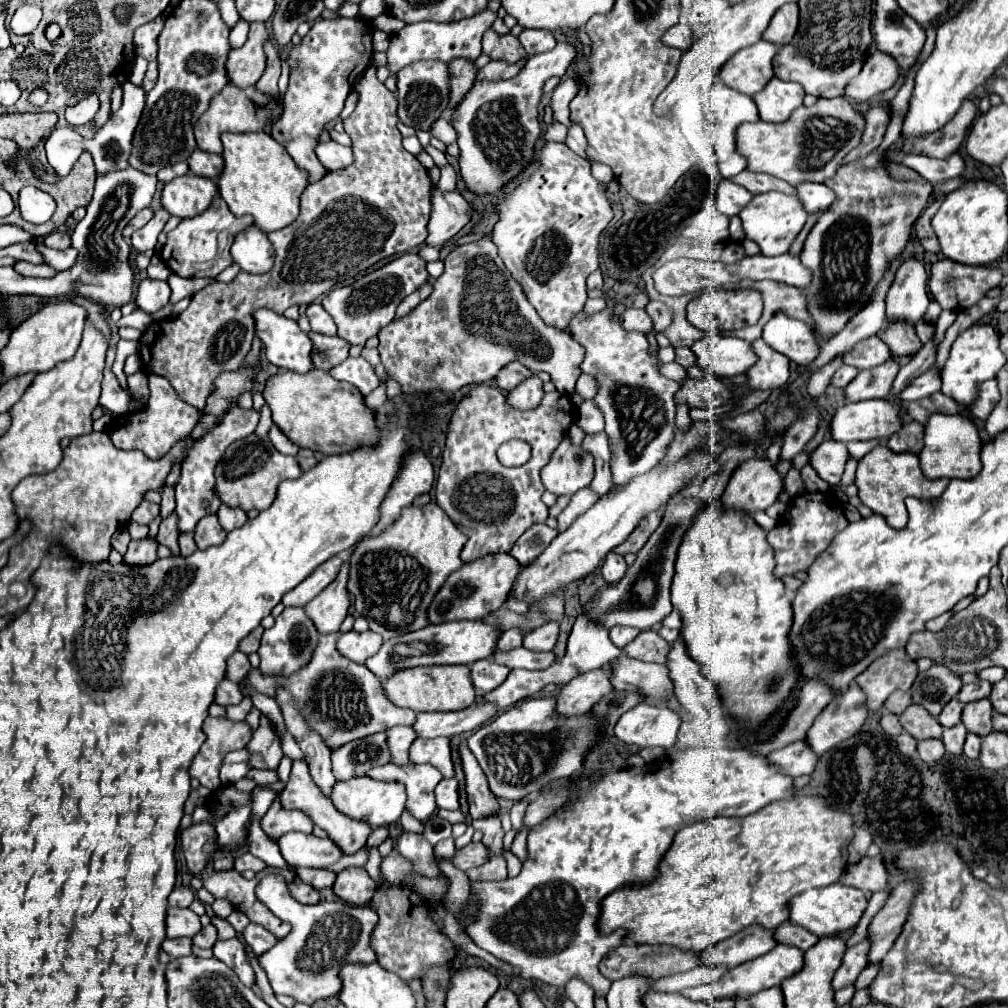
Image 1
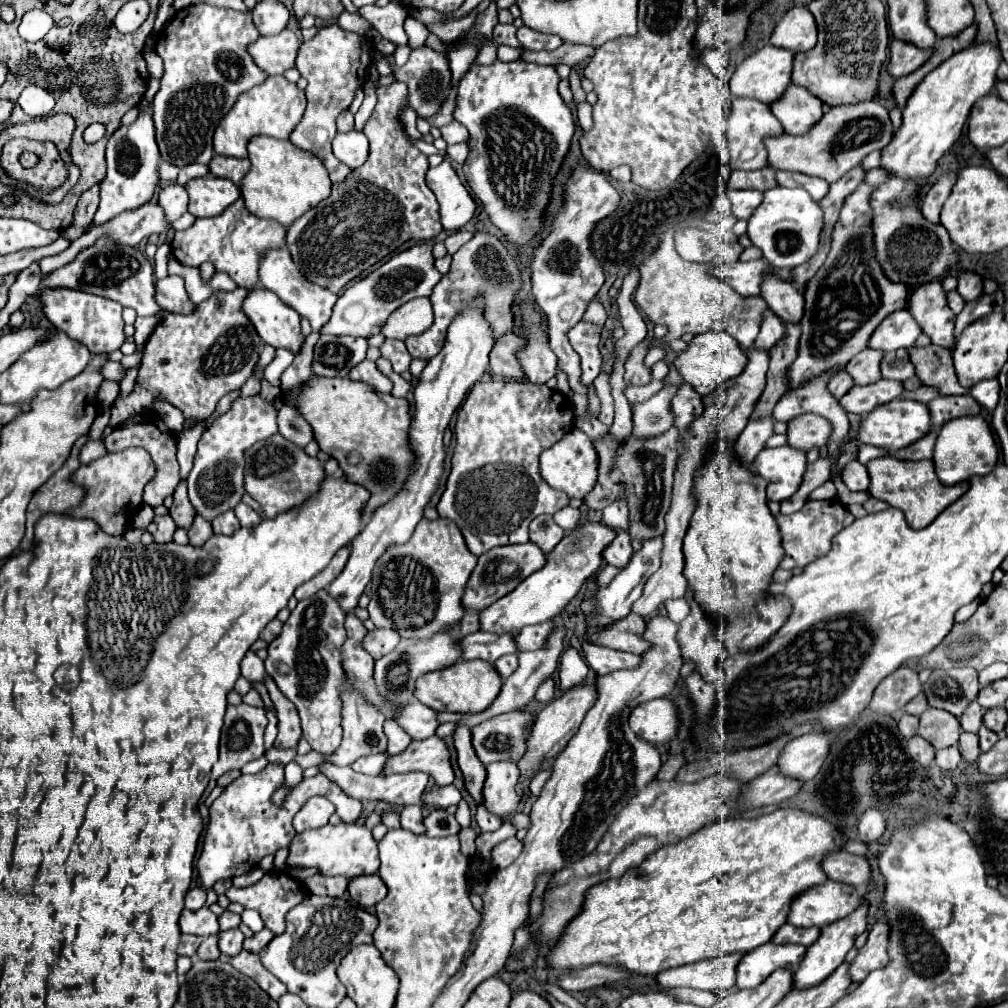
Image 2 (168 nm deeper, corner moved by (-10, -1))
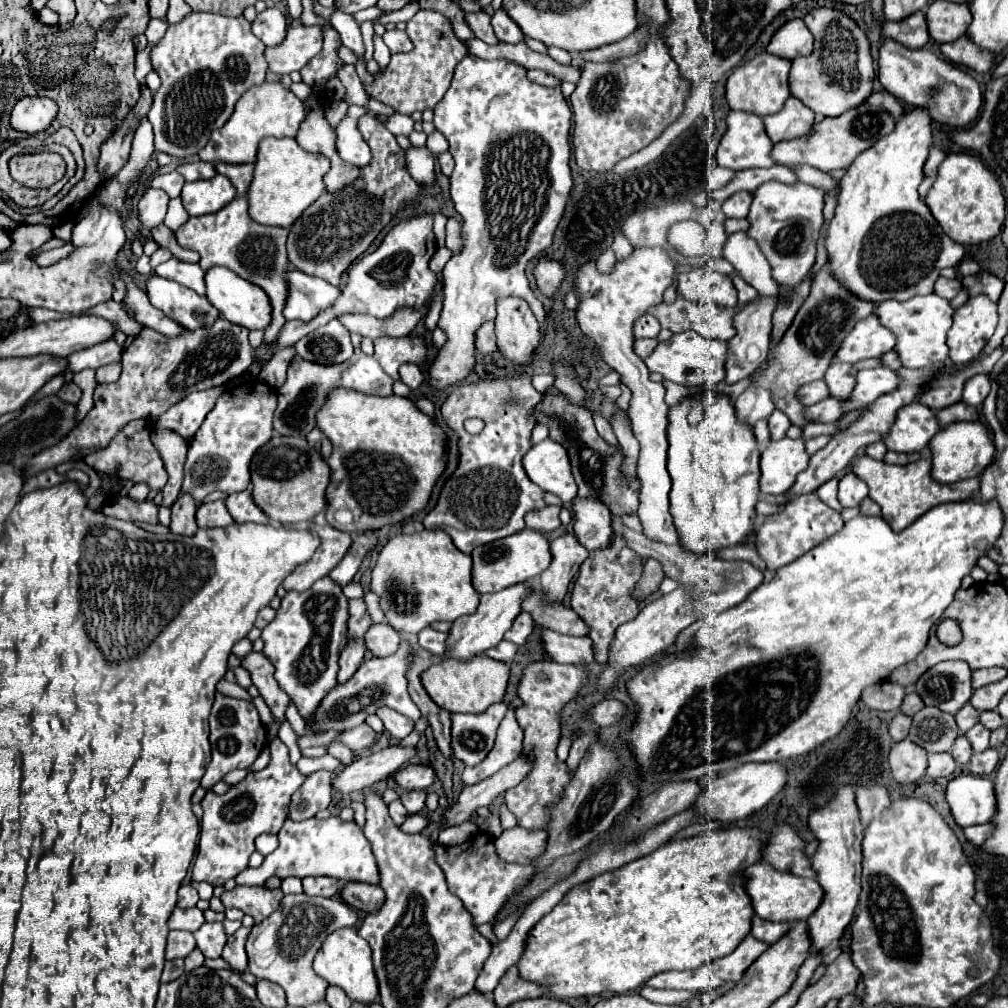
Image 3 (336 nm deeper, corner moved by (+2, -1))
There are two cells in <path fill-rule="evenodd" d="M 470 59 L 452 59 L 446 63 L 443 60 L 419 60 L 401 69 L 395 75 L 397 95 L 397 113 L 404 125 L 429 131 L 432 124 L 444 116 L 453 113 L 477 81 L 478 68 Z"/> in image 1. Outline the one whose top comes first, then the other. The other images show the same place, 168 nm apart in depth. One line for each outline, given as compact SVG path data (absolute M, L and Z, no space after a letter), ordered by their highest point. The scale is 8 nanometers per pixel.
M452 59L447 63L449 73L450 95L446 114L453 113L453 109L460 104L472 88L474 81L477 81L478 68L475 62L470 59Z
M419 60L402 68L395 78L399 120L404 125L429 131L432 124L446 114L448 107L450 86L447 63L443 60Z

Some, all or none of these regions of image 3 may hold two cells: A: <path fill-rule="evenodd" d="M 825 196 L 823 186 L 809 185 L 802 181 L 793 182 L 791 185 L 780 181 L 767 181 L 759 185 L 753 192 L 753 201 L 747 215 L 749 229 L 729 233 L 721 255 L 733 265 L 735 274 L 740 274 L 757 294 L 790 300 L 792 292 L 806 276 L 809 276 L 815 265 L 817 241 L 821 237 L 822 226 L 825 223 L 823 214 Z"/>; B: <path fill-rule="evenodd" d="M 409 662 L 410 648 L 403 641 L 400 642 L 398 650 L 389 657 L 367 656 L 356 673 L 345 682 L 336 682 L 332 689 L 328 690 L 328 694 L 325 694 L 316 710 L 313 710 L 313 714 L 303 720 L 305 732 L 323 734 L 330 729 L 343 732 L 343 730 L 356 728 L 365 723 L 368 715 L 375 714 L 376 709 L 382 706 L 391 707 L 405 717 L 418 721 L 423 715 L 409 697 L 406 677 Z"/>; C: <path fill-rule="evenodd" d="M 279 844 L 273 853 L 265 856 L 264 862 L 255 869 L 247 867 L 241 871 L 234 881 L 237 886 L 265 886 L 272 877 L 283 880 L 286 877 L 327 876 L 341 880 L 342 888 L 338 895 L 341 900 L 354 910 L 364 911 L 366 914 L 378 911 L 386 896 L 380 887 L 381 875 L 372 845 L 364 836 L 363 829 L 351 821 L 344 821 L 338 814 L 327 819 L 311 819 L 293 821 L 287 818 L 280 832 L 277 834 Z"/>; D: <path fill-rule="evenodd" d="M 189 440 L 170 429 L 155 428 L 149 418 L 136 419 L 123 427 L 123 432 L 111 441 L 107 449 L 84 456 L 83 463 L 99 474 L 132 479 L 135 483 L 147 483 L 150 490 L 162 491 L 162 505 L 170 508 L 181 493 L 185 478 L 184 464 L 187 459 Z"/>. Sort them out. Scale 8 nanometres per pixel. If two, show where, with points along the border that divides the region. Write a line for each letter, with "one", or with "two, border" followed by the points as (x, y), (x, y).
A: two, border (747, 231), (757, 243), (769, 264), (770, 274), (776, 284), (778, 296)
B: one
C: two, border (342, 884), (350, 880), (378, 884)
D: two, border (154, 427), (150, 431), (150, 439), (163, 462), (168, 477), (161, 490)

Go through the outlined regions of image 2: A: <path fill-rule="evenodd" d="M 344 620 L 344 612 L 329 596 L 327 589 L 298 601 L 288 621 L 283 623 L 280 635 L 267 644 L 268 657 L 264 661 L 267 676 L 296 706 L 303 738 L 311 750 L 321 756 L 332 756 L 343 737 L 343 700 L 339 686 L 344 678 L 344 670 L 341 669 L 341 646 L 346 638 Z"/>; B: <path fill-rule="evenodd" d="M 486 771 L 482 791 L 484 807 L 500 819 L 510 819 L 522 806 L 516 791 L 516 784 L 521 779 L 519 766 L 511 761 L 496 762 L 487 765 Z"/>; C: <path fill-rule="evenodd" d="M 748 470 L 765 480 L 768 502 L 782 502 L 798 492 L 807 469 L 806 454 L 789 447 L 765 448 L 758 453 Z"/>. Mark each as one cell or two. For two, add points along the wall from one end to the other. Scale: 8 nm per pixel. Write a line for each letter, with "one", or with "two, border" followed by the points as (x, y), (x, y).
A: one
B: one
C: one

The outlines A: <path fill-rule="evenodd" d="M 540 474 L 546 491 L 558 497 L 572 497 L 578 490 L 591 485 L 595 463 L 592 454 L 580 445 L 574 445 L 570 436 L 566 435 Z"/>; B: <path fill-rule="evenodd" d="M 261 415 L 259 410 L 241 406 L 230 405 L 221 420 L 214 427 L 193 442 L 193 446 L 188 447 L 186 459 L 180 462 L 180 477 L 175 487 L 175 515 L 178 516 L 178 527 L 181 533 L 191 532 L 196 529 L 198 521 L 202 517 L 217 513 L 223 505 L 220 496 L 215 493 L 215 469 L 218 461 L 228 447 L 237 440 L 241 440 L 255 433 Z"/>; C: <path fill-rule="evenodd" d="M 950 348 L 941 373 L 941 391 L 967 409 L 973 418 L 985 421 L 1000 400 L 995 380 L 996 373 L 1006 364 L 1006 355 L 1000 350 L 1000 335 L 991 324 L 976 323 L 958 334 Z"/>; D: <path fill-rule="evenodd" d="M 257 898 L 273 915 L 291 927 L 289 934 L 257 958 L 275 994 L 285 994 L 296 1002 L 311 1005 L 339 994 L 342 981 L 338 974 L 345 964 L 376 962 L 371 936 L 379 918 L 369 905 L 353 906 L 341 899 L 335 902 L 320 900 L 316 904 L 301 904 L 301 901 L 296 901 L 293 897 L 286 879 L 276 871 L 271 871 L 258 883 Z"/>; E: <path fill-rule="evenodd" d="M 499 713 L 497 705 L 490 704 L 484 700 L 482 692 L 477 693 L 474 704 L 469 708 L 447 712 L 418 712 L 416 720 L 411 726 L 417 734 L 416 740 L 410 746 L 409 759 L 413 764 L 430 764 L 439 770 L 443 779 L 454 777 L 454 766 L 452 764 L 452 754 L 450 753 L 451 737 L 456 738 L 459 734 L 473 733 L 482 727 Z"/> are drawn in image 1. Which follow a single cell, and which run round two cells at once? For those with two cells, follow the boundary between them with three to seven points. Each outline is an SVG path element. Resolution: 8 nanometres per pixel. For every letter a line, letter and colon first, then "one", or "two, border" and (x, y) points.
A: one
B: one
C: two, border (994, 379), (987, 379), (977, 389), (973, 401), (966, 408)
D: one
E: two, border (417, 737), (434, 737), (450, 737)

